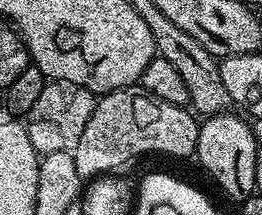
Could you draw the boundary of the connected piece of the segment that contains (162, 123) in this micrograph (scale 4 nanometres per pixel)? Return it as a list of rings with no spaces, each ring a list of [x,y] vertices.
[[[134,86],[116,88],[95,103],[88,124],[79,136],[79,144],[73,150],[76,171],[83,178],[105,176],[145,152],[193,157],[198,147],[199,127],[189,107],[157,100]]]

